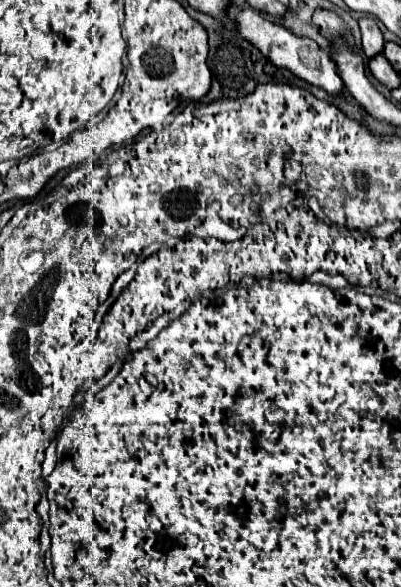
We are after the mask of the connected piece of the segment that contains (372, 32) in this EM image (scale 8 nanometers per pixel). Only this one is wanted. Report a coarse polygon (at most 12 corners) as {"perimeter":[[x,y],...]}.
{"perimeter":[[360,19],[366,57],[382,53],[384,37],[374,19]]}

